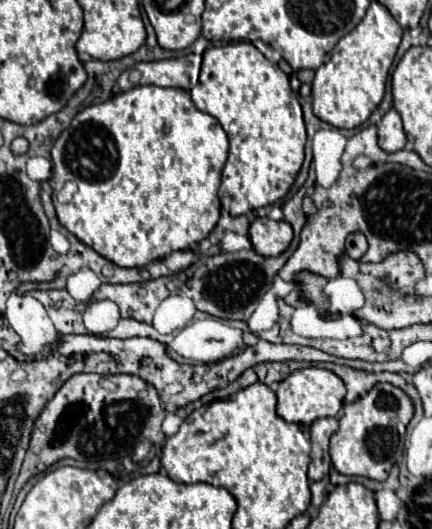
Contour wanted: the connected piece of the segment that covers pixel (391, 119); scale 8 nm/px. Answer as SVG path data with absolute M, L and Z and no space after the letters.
M389 109L379 123L379 147L383 151L399 151L405 147L405 143L407 137L401 125L401 117L395 109Z

